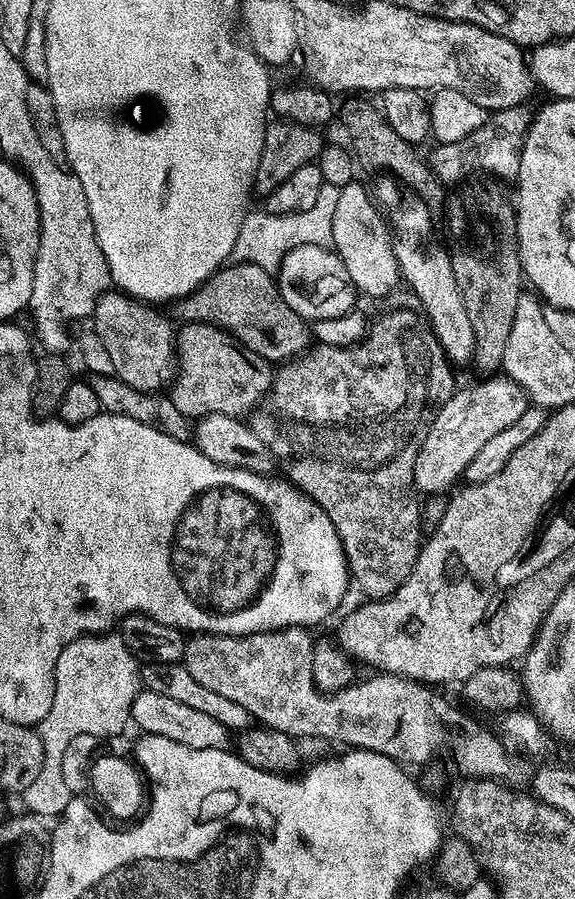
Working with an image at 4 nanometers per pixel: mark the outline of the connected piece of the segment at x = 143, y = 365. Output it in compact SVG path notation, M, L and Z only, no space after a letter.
M104 290L95 297L90 308L90 316L92 312L92 320L96 323L92 323L94 331L108 347L119 380L130 382L130 386L143 392L159 389L160 375L174 362L173 325L165 313L164 317L162 313L155 312L151 303L141 302L123 290L115 291Z

